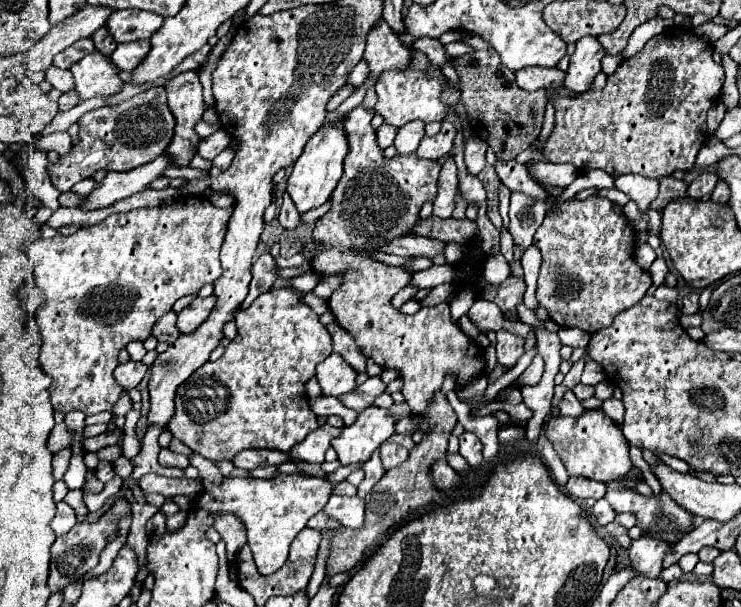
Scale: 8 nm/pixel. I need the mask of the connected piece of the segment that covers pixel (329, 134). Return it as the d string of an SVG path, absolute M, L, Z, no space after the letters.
M338 122L334 126L320 128L308 140L302 156L296 160L292 174L288 178L288 194L290 194L290 198L296 204L296 210L300 214L314 210L314 208L318 208L318 206L322 206L324 202L330 200L330 196L332 196L340 176L342 176L342 164L344 164L346 154L348 154L348 142L346 142L342 122Z

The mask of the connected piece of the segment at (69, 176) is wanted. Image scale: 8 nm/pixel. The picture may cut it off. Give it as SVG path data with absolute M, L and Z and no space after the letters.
M162 86L136 94L126 102L86 112L78 124L80 142L66 156L60 156L56 164L48 164L48 176L58 192L68 192L76 182L90 178L96 170L128 172L130 168L152 162L166 150L174 134L174 116L166 104Z

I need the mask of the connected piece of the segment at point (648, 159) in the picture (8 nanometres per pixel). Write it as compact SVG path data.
M672 26L650 38L638 54L624 58L616 72L608 76L604 90L592 90L574 98L558 96L556 90L548 92L548 100L556 108L556 126L544 144L544 154L550 162L570 162L580 172L600 168L614 178L624 174L662 178L676 170L690 170L698 150L708 140L706 112L718 102L724 84L724 68L712 60L712 46L690 32L688 28Z

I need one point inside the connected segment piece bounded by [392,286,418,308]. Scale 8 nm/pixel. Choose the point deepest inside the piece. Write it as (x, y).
(405, 294)

